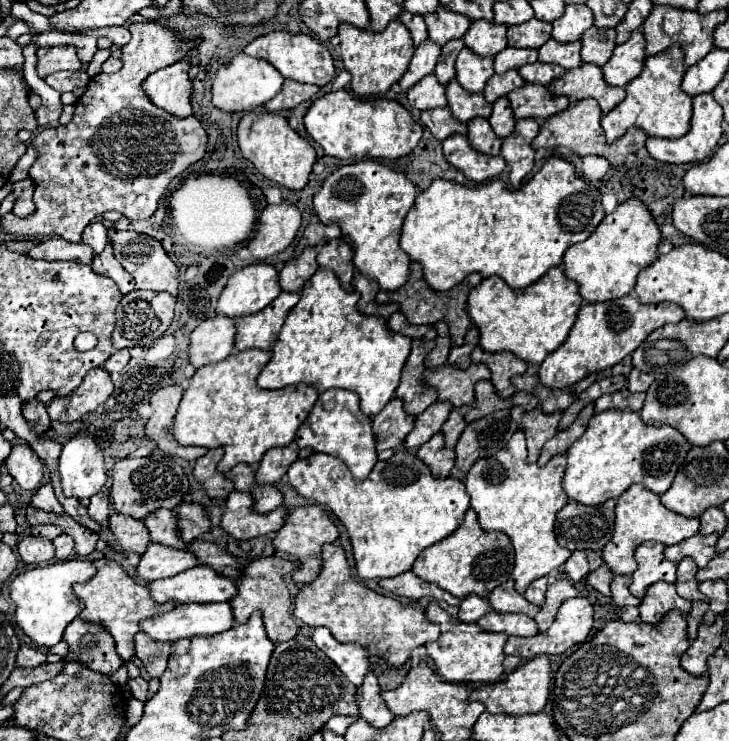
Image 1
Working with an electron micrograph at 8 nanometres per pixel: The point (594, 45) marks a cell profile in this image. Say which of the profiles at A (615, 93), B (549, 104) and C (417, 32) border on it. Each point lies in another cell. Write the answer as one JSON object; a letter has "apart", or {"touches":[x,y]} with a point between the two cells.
{"A":{"touches":[593,63]},"B":"apart","C":"apart"}

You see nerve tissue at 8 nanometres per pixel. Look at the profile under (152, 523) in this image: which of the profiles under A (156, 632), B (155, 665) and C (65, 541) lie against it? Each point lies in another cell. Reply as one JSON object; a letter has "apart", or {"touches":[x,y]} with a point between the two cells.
{"A":"apart","B":"apart","C":"apart"}

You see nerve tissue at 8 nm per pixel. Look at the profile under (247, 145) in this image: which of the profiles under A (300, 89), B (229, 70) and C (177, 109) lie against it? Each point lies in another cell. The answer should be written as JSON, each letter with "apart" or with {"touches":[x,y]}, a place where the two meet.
{"A":{"touches":[270,111]},"B":{"touches":[253,110]},"C":"apart"}

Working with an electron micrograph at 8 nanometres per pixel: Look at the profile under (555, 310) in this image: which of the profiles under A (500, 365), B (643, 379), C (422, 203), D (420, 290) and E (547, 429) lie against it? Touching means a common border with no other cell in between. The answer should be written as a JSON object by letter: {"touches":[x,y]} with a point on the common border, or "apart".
{"A":{"touches":[504,350]},"B":"apart","C":{"touches":[524,287]},"D":{"touches":[467,308]},"E":"apart"}

